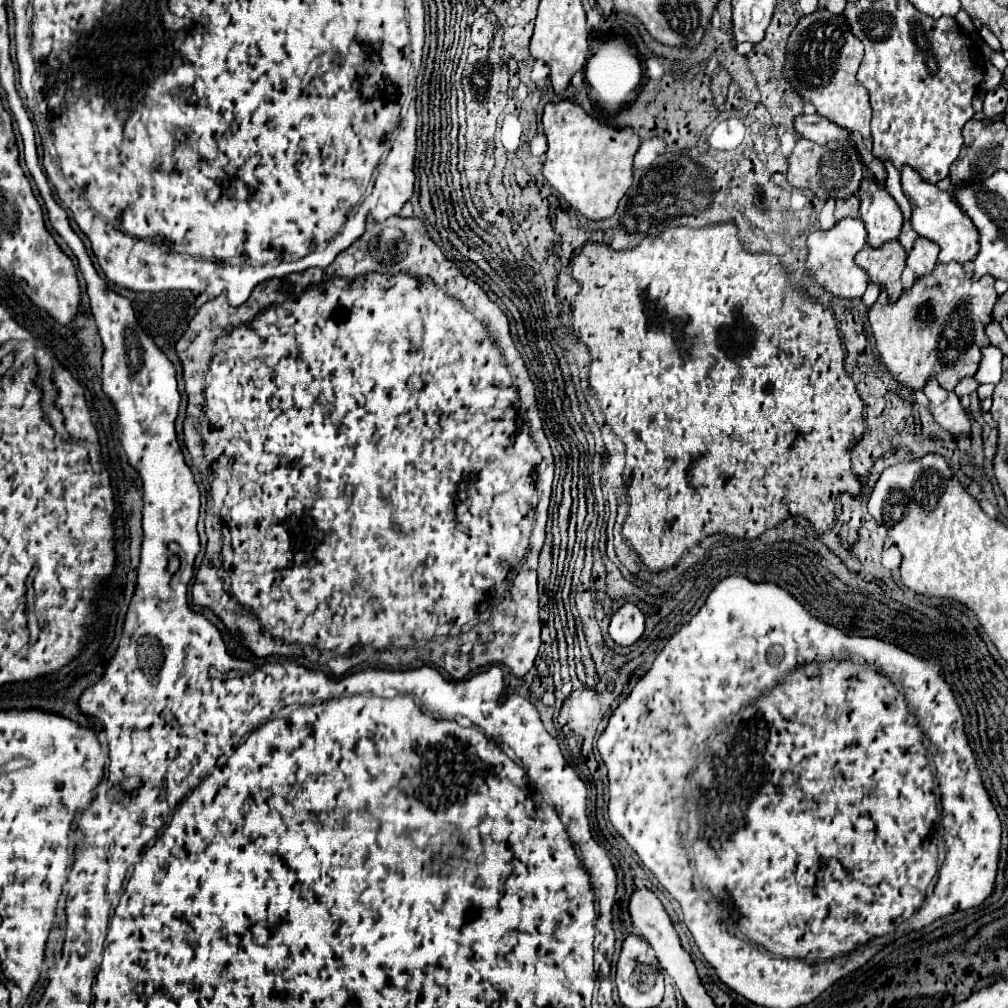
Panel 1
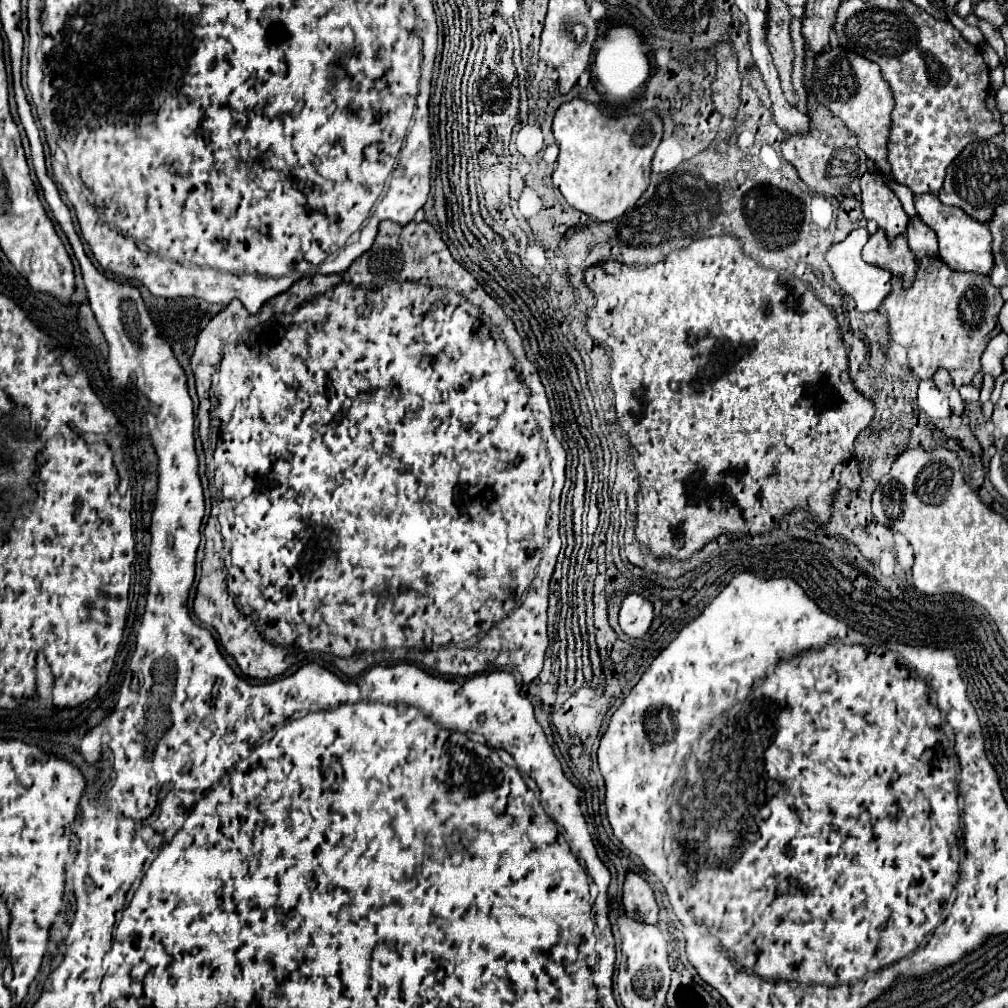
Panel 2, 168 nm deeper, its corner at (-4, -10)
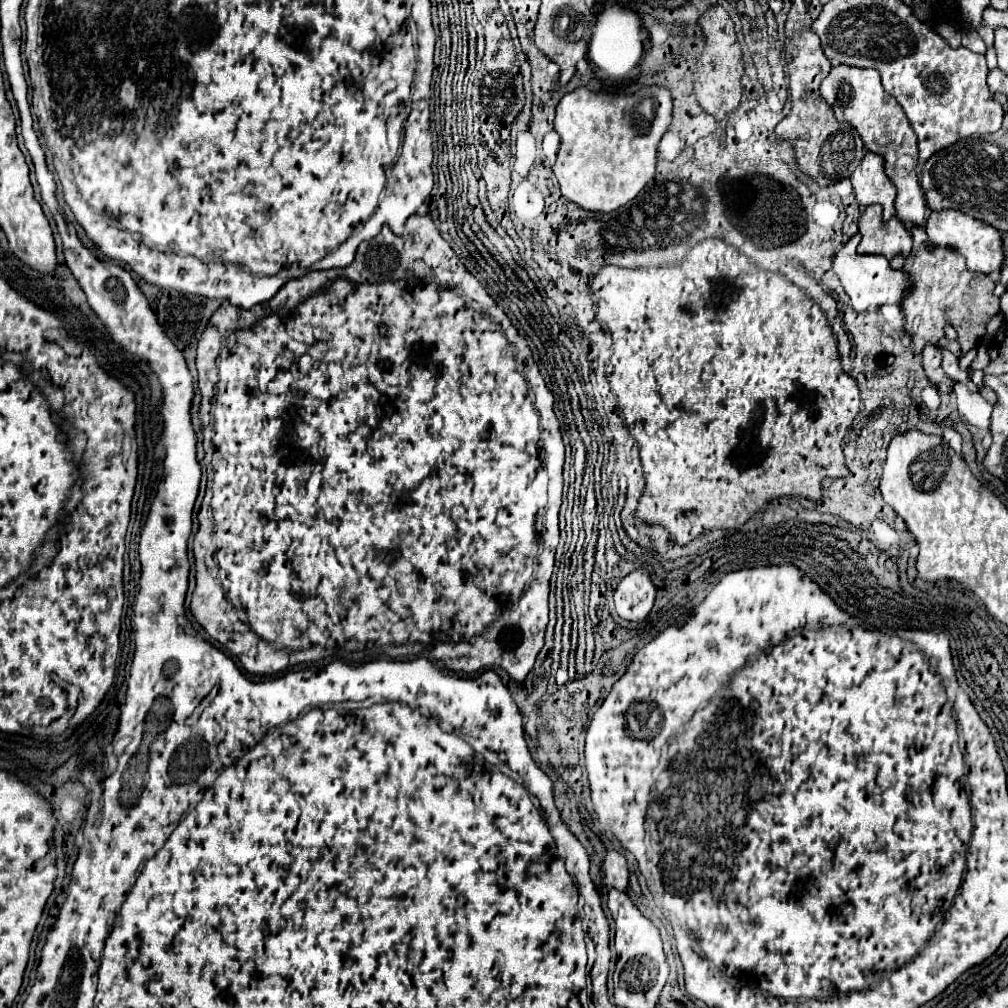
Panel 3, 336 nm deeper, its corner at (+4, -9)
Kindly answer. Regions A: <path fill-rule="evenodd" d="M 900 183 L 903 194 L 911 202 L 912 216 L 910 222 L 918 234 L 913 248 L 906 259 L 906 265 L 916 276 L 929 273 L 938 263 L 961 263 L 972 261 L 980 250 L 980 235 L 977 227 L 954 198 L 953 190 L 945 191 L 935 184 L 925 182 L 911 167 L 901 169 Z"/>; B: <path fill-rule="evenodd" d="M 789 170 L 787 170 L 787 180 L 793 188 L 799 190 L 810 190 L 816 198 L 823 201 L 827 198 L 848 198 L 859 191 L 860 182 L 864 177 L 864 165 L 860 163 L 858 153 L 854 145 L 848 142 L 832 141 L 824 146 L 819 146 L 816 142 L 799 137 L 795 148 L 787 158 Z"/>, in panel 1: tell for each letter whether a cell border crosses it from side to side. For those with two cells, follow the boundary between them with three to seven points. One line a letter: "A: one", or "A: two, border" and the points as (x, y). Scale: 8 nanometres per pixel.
A: two, border (918, 236), (922, 235), (930, 238), (938, 246), (938, 262)
B: one

